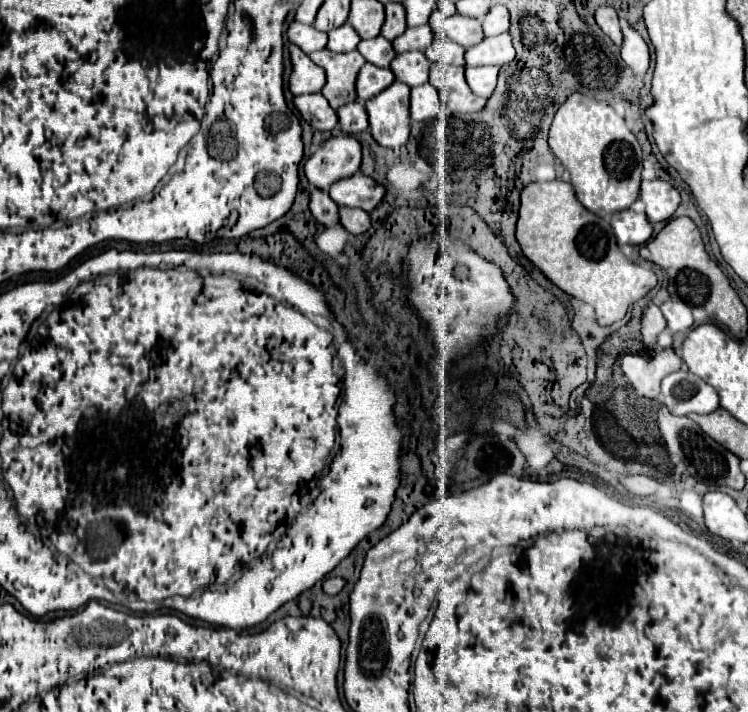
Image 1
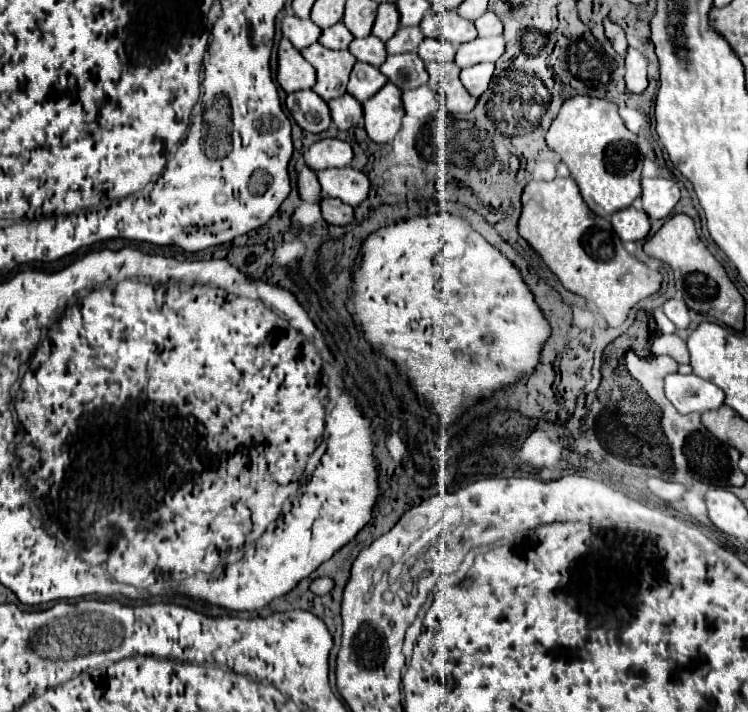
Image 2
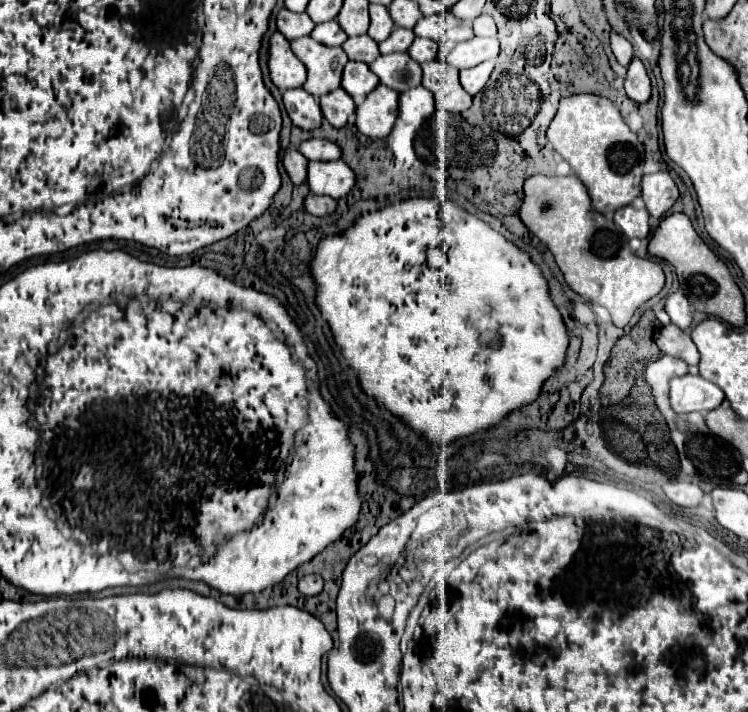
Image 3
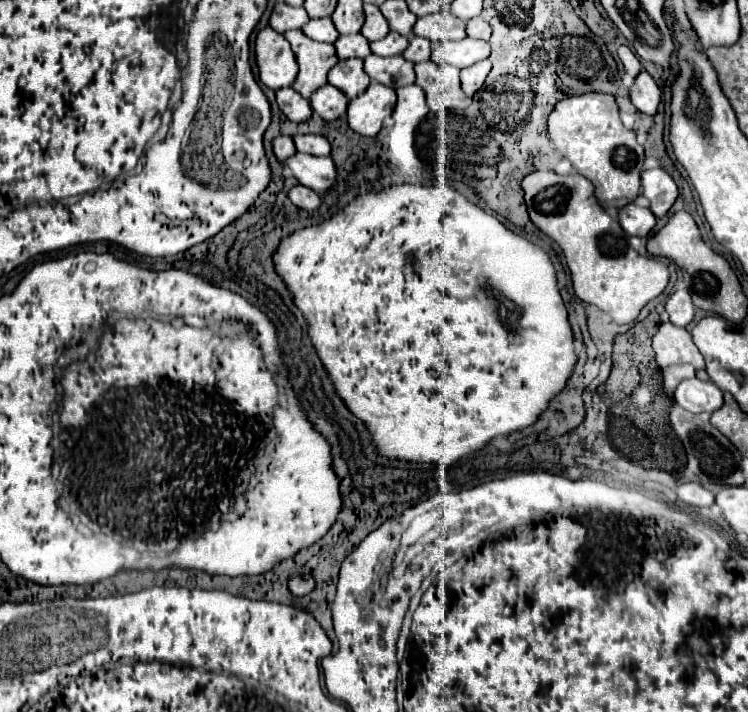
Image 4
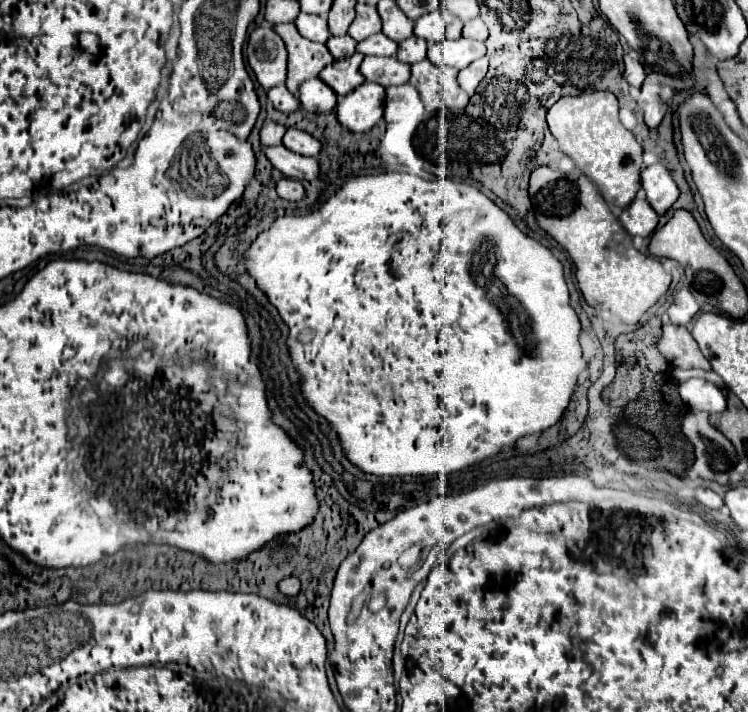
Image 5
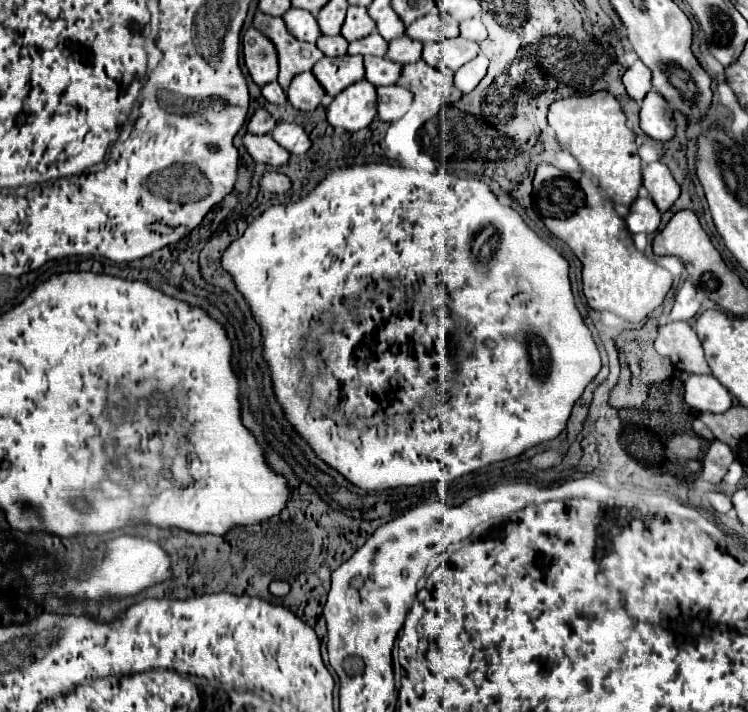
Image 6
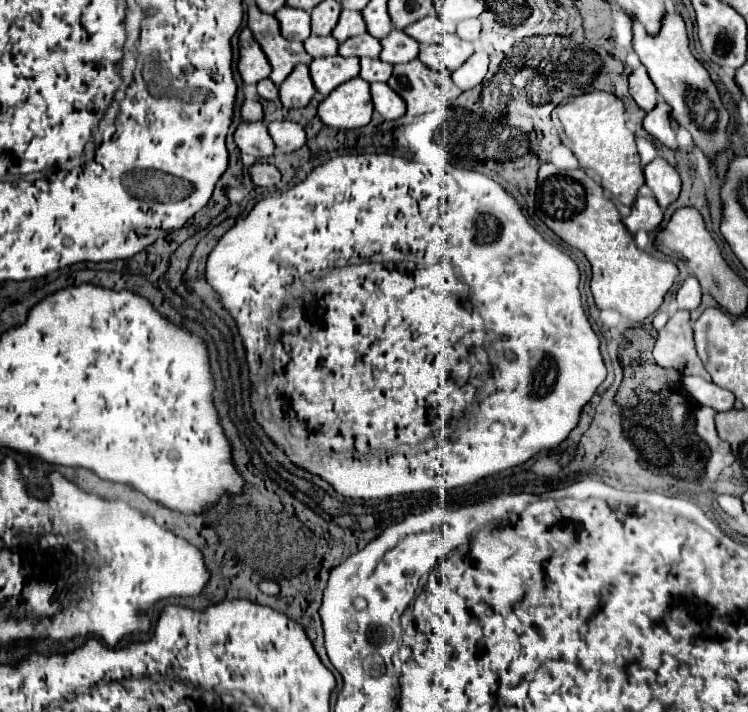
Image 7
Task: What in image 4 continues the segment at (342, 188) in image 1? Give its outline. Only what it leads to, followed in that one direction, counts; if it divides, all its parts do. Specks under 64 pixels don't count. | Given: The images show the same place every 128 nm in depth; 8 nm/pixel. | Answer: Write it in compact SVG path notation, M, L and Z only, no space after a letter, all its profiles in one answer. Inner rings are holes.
M300 152L286 158L284 166L292 170L294 178L300 184L312 188L318 194L324 194L330 186L334 186L338 176L332 158L318 158L318 156L300 154Z

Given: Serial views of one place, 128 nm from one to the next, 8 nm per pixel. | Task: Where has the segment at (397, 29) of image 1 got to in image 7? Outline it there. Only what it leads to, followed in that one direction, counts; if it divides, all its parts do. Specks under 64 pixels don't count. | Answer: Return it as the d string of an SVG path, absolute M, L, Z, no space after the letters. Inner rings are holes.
M342 10L340 12L340 20L336 24L336 28L332 30L332 36L338 40L338 42L344 42L352 36L358 36L358 34L364 34L366 28L364 28L364 20L360 16L360 12L352 12L352 10Z

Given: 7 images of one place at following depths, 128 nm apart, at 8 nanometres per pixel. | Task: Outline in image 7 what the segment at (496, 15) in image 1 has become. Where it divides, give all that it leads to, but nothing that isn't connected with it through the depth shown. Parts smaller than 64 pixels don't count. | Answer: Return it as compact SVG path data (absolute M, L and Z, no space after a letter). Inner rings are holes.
M470 18L470 20L462 20L456 28L456 34L462 38L462 40L468 40L468 42L474 42L478 36L480 36L480 20L478 18Z

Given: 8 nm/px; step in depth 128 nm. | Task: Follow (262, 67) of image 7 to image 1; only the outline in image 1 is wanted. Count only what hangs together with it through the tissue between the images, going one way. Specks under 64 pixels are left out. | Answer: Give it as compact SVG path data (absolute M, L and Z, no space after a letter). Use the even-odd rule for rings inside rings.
M290 44L290 64L292 72L288 86L294 96L320 92L320 88L324 86L324 70L316 66L296 44Z

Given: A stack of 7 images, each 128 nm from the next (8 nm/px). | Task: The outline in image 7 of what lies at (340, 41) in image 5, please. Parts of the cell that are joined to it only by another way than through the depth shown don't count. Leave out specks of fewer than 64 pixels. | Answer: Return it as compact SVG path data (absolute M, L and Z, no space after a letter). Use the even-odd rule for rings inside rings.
M310 36L304 42L306 52L312 58L322 58L322 56L336 56L338 54L338 42L332 36Z

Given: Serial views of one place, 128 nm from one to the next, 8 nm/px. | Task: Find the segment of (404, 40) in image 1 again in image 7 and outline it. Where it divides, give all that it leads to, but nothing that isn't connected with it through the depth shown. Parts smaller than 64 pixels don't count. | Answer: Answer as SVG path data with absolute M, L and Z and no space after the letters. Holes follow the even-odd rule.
M370 34L352 36L338 46L338 54L340 56L358 56L358 58L362 58L362 56L376 58L380 54L380 42Z

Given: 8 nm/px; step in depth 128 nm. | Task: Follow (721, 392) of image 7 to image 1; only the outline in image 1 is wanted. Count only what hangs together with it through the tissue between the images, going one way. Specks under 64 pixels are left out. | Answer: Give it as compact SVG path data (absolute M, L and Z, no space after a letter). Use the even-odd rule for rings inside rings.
M680 370L662 380L662 404L676 416L710 414L720 408L720 396L696 374Z

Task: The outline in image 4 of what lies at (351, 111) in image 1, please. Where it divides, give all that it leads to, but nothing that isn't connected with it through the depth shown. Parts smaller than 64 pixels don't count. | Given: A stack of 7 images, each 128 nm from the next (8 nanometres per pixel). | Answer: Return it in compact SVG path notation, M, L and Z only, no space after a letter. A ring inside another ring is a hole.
M324 84L322 88L312 92L310 106L312 106L312 112L316 112L322 120L330 122L330 120L336 120L346 114L348 98L338 88Z

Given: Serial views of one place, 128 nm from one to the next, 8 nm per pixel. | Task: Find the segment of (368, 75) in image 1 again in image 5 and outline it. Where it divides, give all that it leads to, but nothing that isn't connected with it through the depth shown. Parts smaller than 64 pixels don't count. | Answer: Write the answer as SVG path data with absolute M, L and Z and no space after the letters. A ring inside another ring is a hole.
M354 54L344 60L334 60L332 64L322 68L318 78L326 82L338 96L346 96L364 82L364 76L360 72L362 60L364 60L362 54Z

